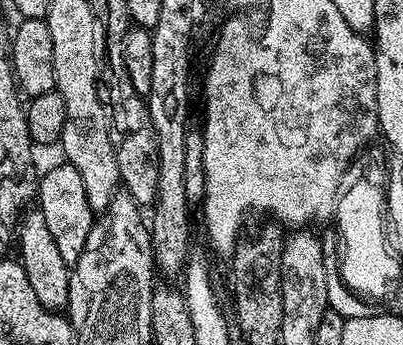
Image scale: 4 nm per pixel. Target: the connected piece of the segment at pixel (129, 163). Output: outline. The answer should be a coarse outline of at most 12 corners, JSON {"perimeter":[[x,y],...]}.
{"perimeter":[[129,74],[111,105],[121,182],[149,207],[157,200],[157,132]]}

